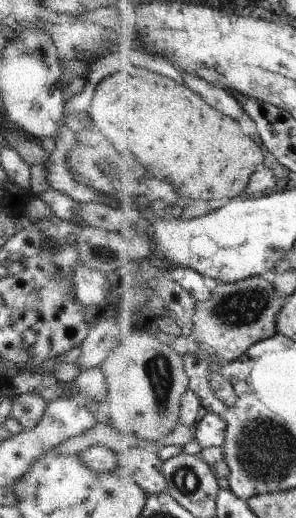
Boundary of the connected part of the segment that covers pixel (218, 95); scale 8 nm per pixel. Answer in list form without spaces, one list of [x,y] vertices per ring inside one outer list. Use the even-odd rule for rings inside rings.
[[[183,72],[183,74],[185,74],[185,85],[197,91],[197,94],[203,96],[209,104],[237,120],[241,115],[249,117],[249,114],[245,112],[245,108],[241,106],[241,102],[237,100],[237,96],[231,91],[222,86],[217,86],[217,84],[205,80],[205,78],[199,78],[195,74],[187,74],[187,72]]]

